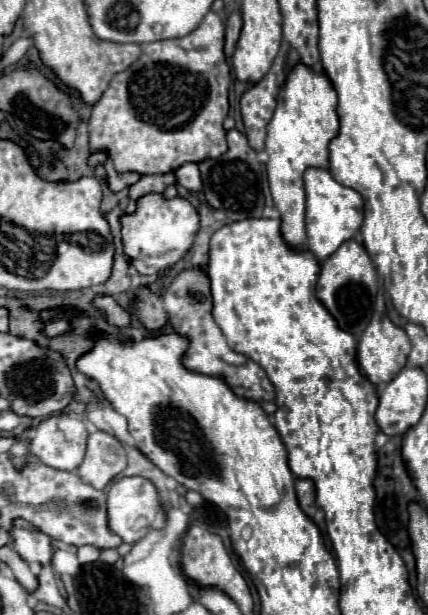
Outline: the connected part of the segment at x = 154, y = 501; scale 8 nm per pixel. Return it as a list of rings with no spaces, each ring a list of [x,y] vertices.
[[[122,477],[108,491],[108,529],[122,539],[122,543],[136,543],[142,539],[160,509],[156,487],[144,477]]]

